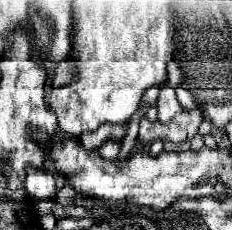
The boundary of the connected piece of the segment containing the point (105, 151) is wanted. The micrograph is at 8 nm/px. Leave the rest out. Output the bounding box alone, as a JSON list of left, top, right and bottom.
[98,138,120,160]

